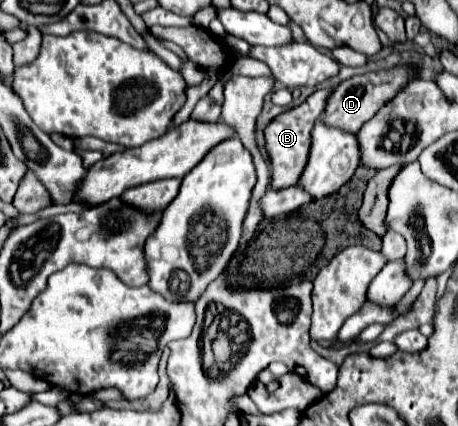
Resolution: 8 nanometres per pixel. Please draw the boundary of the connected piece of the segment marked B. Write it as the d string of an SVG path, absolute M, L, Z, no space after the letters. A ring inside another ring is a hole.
M331 89L315 91L301 105L277 115L267 125L267 129L265 129L265 151L267 151L271 167L273 167L269 189L277 189L279 191L279 189L295 185L295 181L299 179L299 173L303 171L303 165L307 163L307 149L309 149L309 143L311 143L311 129L313 129L315 121L323 113L323 105L325 105L327 93L331 93Z

